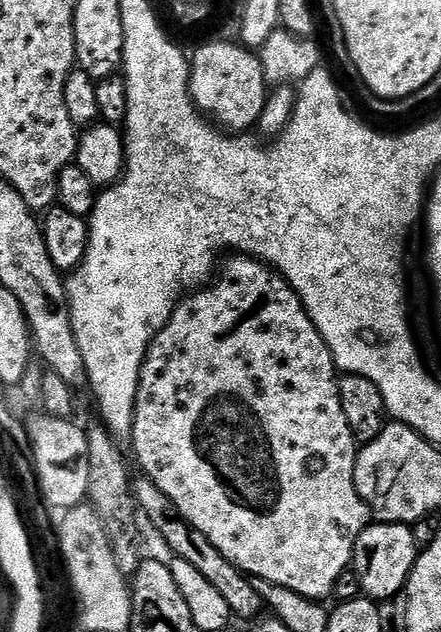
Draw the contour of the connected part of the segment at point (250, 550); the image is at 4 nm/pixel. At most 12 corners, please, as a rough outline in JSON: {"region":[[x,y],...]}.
{"region":[[231,256],[129,442],[236,568],[334,595],[369,511],[330,348]]}

